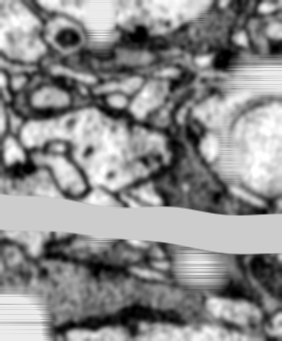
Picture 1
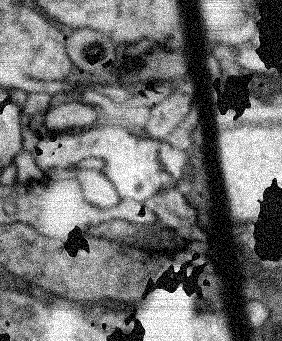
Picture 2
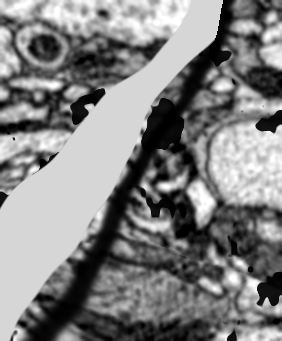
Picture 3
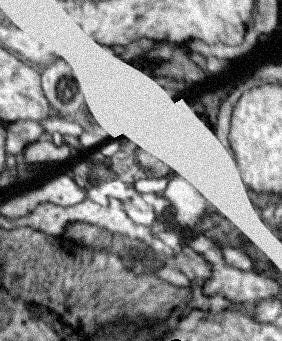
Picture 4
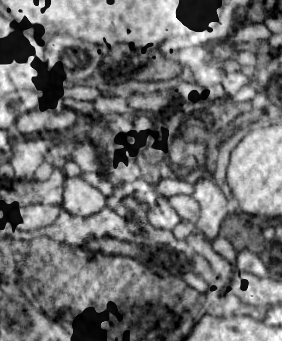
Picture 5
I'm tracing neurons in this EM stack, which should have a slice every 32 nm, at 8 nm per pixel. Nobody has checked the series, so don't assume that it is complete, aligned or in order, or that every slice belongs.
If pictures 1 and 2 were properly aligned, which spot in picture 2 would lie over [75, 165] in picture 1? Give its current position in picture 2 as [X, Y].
[103, 178]

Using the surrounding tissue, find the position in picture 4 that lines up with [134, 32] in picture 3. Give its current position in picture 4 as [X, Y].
[170, 27]

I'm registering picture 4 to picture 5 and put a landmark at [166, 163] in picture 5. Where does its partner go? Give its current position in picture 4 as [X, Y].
[137, 166]

